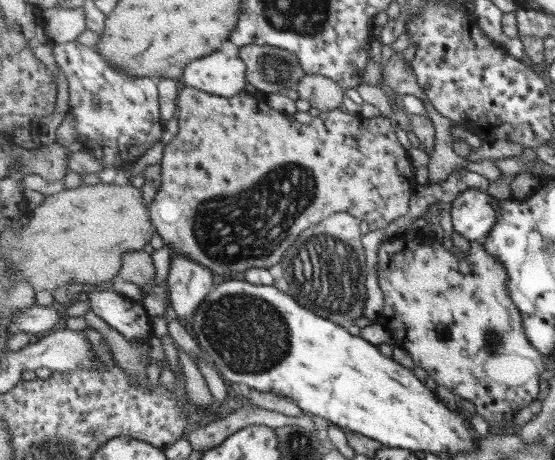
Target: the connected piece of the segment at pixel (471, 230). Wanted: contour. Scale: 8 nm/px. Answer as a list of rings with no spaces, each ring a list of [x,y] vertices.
[[[467,188],[451,203],[453,229],[469,241],[483,240],[497,225],[505,200],[479,188]]]

